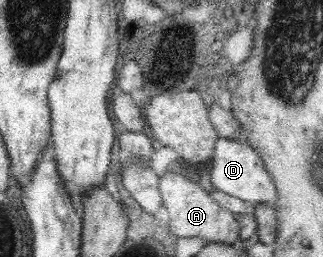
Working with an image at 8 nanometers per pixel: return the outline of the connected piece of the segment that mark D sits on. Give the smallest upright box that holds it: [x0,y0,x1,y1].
[209,138,277,207]

